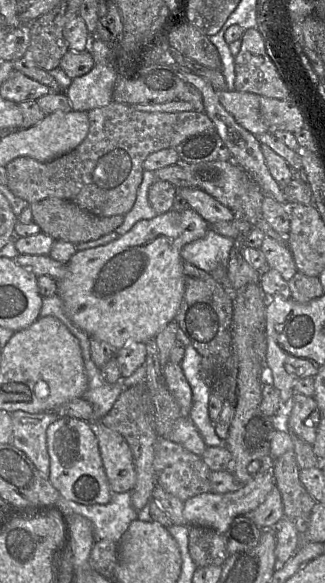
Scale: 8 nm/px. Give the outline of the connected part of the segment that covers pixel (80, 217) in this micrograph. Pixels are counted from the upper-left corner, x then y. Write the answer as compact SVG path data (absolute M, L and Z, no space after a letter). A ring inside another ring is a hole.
M55 197L31 203L29 206L33 222L40 227L41 232L51 236L54 240L63 240L72 244L96 240L115 231L124 220L123 215L99 217L68 200Z

